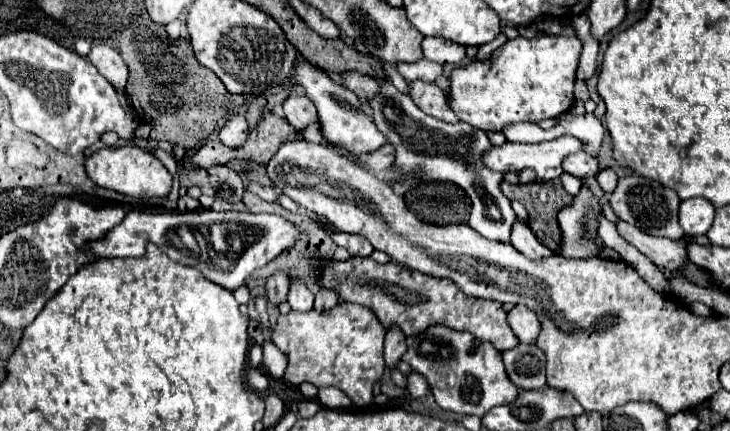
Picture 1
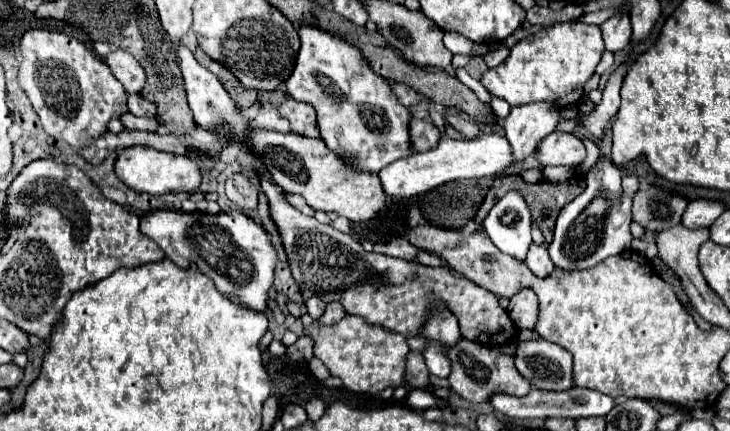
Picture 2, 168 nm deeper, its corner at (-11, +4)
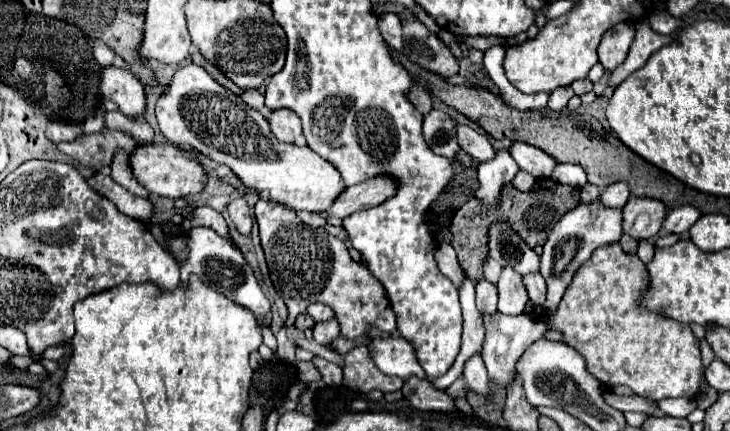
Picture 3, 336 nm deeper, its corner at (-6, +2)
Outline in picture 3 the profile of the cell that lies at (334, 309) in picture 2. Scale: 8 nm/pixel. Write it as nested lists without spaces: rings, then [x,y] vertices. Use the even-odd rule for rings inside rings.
[[[336,318],[332,320],[326,320],[326,322],[318,322],[314,328],[312,328],[312,338],[318,342],[318,344],[328,344],[332,342],[334,338],[340,336],[340,324],[336,322]]]

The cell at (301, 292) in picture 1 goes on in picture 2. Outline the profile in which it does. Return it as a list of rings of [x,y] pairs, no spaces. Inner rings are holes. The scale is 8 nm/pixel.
[[[317,296],[309,298],[305,304],[307,304],[307,310],[309,310],[309,316],[315,318],[315,320],[325,312],[325,306],[327,306],[327,304],[321,302],[321,298],[317,298]]]

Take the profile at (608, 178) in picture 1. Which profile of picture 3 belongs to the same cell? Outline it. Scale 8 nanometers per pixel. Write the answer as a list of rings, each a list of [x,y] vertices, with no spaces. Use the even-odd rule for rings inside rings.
[[[614,182],[602,192],[600,198],[610,208],[622,208],[622,204],[626,204],[630,198],[630,186],[626,186],[626,182]]]

